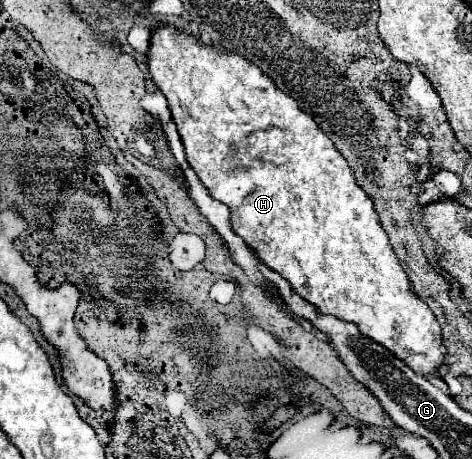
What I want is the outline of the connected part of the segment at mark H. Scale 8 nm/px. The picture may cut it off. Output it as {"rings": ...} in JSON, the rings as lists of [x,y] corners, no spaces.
{"rings":[[[159,25],[153,35],[151,35],[151,45],[149,45],[149,53],[147,53],[147,65],[151,71],[151,79],[153,83],[163,91],[163,95],[167,97],[171,115],[177,123],[185,153],[187,153],[187,161],[189,165],[195,169],[195,173],[199,175],[199,179],[203,181],[203,185],[209,189],[211,197],[225,203],[231,209],[231,225],[233,231],[245,239],[245,243],[265,243],[269,249],[255,249],[259,259],[269,265],[273,271],[277,271],[281,277],[285,277],[291,283],[293,293],[301,295],[305,301],[309,301],[311,305],[315,305],[321,313],[329,313],[335,315],[337,319],[343,321],[353,321],[359,325],[359,329],[363,331],[363,335],[371,337],[373,341],[381,343],[383,347],[387,347],[391,353],[395,353],[399,359],[403,359],[411,369],[419,371],[419,375],[429,377],[429,375],[437,375],[439,367],[445,365],[445,347],[443,339],[441,339],[441,327],[433,315],[433,311],[415,297],[415,293],[409,289],[409,281],[405,271],[399,265],[399,259],[387,239],[387,233],[383,231],[381,223],[379,223],[379,215],[373,207],[373,201],[367,197],[367,193],[355,183],[353,171],[347,165],[347,161],[343,159],[343,155],[335,149],[333,141],[319,129],[319,125],[311,119],[311,115],[303,113],[297,105],[295,99],[291,99],[289,95],[285,95],[283,91],[279,91],[275,87],[275,81],[271,77],[267,77],[253,61],[247,61],[245,57],[233,53],[233,51],[217,51],[215,47],[205,45],[199,37],[195,37],[193,33],[181,31],[173,25]]]}

